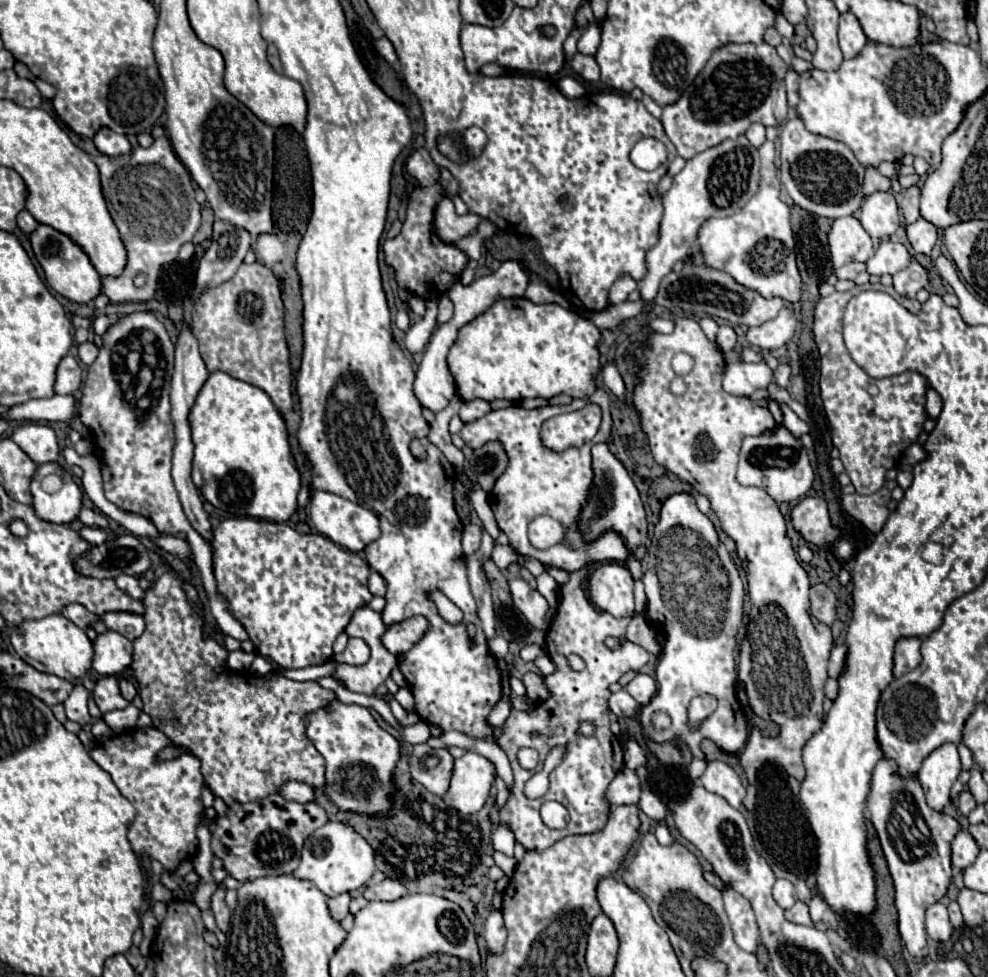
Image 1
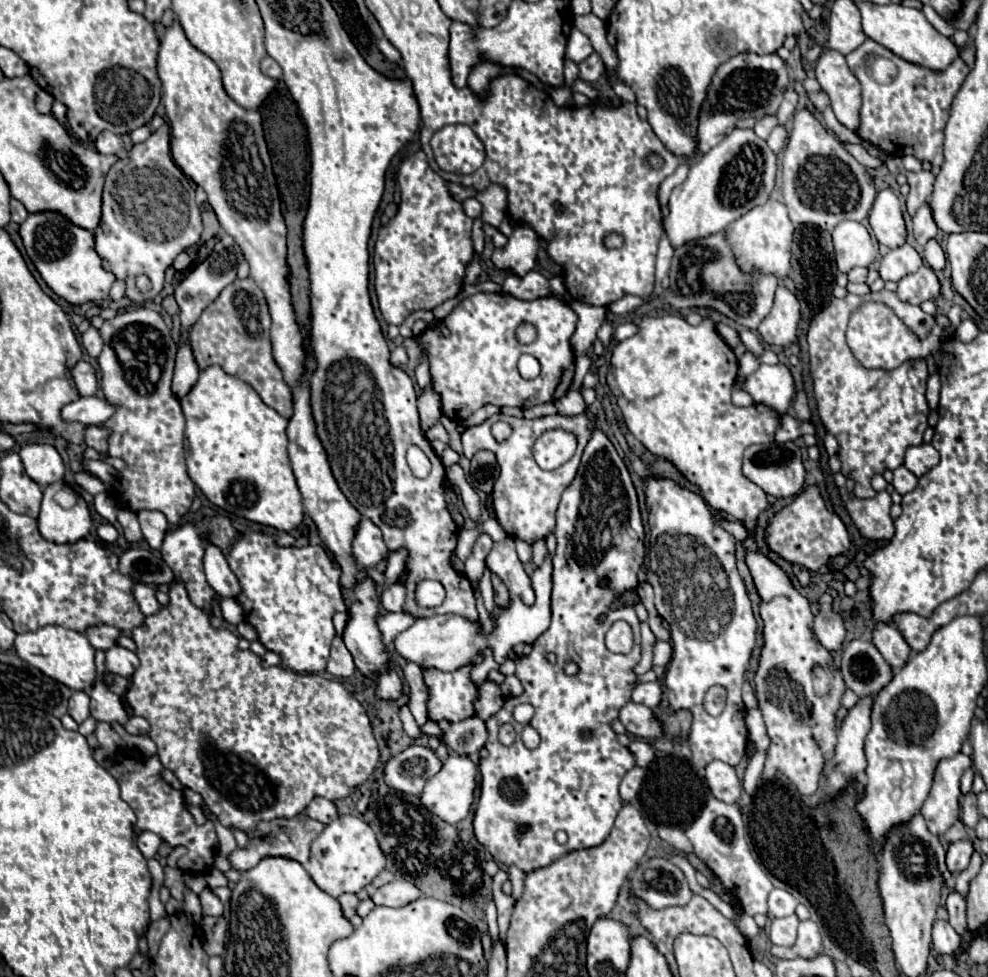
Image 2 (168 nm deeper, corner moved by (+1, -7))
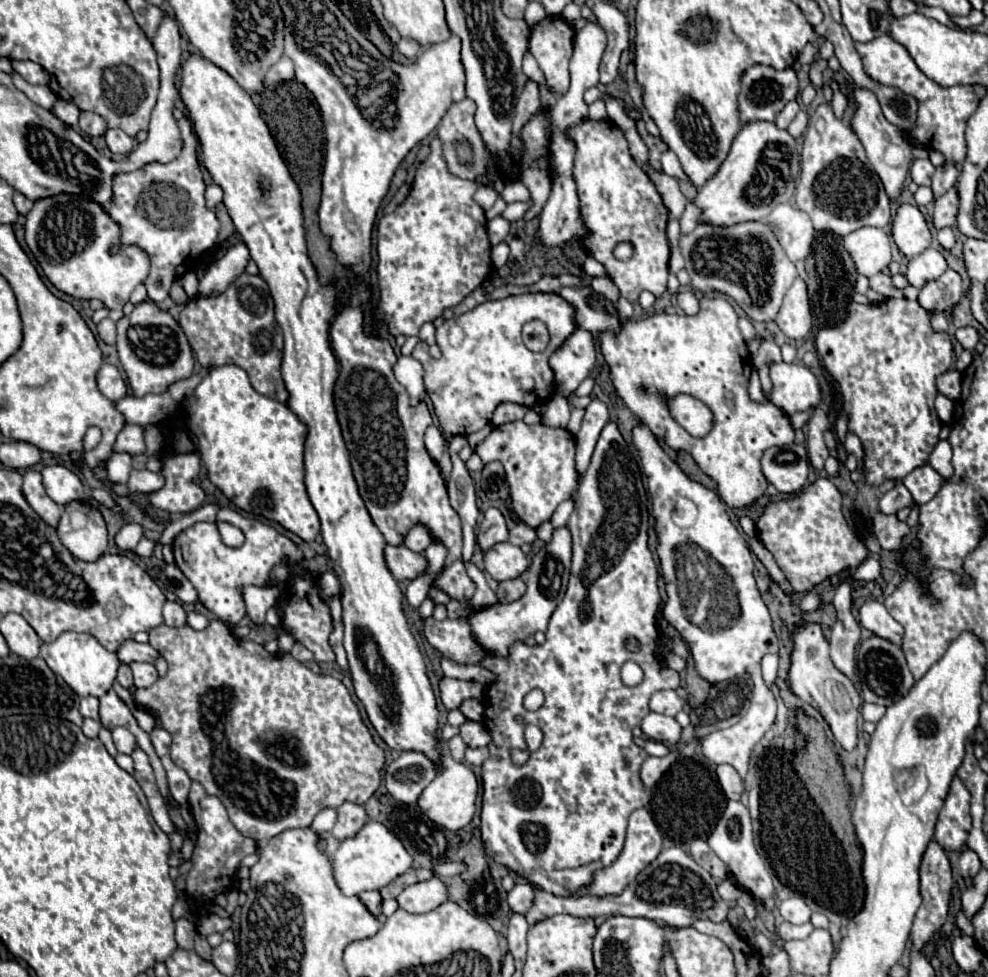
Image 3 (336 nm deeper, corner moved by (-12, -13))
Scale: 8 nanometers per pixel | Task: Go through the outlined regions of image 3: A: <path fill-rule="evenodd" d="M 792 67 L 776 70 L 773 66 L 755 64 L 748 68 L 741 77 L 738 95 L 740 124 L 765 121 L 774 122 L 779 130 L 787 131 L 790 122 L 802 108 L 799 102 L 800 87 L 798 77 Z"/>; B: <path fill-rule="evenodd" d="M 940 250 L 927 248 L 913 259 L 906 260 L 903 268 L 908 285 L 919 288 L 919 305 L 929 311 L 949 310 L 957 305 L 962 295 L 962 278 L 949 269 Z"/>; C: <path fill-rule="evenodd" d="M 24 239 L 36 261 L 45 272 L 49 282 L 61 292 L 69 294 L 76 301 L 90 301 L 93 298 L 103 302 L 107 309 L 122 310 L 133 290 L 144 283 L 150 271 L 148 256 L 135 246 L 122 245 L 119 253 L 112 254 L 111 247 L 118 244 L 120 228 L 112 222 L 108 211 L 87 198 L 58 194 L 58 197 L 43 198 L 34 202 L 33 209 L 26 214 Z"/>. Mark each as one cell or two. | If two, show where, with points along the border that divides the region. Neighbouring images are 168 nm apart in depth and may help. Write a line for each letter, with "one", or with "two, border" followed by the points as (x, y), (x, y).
A: two, border (798, 100), (790, 100), (776, 114), (774, 121)
B: two, border (948, 269), (934, 279), (927, 281), (920, 289)
C: one

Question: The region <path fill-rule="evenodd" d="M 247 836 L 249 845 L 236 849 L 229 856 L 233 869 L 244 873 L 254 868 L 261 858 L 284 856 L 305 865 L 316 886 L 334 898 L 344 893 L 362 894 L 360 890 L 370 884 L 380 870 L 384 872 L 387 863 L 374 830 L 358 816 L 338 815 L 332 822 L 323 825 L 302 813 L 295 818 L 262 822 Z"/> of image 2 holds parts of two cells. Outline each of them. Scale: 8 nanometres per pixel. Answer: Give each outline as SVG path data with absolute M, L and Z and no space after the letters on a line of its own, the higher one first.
M299 814L295 818L276 819L262 822L252 833L248 833L249 845L244 849L236 849L229 856L229 861L233 869L246 872L254 868L261 858L266 856L284 856L286 859L294 859L298 863L305 865L311 854L311 844L324 831L325 825L312 820L312 818Z
M338 815L325 825L324 831L312 842L305 870L320 890L338 898L344 893L362 894L360 890L370 884L380 870L384 872L386 863L386 855L372 827L358 816Z

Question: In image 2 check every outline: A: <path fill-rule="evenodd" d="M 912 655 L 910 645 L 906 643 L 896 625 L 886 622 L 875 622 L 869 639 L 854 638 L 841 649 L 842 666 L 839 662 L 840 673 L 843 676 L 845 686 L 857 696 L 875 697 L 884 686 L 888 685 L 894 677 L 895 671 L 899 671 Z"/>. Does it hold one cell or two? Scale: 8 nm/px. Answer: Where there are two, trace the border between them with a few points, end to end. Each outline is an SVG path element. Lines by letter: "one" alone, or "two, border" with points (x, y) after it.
A: two, border (870, 638), (869, 640), (894, 671)

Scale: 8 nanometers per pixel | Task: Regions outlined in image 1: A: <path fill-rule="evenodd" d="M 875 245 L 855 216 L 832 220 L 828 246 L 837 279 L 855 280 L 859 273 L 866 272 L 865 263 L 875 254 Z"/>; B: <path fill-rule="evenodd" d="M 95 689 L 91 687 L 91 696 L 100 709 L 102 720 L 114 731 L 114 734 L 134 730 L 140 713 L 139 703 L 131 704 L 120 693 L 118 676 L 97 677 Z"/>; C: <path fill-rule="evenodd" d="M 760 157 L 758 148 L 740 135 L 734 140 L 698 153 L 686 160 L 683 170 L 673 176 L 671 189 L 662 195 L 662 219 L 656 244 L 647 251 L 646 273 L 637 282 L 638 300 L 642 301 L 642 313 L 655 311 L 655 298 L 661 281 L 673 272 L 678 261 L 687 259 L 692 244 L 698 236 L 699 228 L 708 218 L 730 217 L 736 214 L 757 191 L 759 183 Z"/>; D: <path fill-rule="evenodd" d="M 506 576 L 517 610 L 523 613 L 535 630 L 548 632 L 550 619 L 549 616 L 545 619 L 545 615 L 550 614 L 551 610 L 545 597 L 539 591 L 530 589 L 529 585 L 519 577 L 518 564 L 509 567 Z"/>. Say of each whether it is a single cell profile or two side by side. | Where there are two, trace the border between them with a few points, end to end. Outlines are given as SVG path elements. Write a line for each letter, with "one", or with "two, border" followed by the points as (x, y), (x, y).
A: two, border (864, 263), (851, 261), (834, 269)
B: two, border (129, 704), (123, 708), (101, 713)
C: one
D: one

